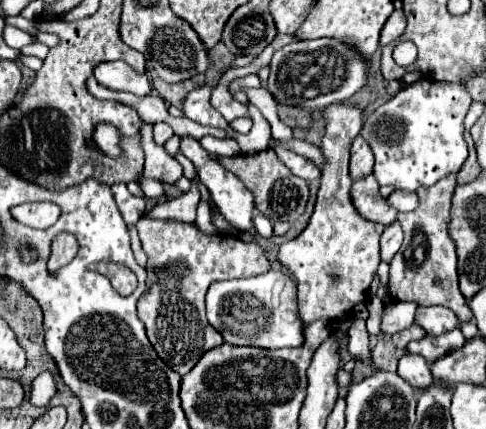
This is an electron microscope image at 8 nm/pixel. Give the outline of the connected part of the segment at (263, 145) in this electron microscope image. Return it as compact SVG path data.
M258 109L257 115L250 118L253 126L248 134L237 133L235 129L231 129L231 125L227 121L221 121L221 125L217 125L219 129L223 129L229 137L232 137L239 143L241 153L248 155L267 149L271 137L270 125Z

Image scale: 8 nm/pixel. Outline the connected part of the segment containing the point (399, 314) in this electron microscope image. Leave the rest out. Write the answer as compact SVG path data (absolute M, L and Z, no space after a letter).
M397 301L393 307L391 305L383 307L383 313L381 313L381 333L393 337L395 333L407 329L413 323L415 309L417 309L415 303L403 303L403 301Z

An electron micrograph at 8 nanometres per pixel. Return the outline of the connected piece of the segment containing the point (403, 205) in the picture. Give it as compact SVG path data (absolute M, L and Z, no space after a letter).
M397 189L387 197L387 203L391 207L395 207L397 211L413 211L417 207L417 195L411 191L399 191Z

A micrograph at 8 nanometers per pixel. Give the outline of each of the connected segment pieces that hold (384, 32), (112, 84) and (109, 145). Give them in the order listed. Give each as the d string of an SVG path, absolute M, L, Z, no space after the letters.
M395 9L391 13L391 17L387 19L385 27L381 29L381 39L379 43L381 45L389 45L393 39L397 39L401 33L403 33L403 27L405 27L405 15L401 9Z
M123 61L101 63L99 67L95 67L95 79L111 91L125 91L125 93L133 93L137 97L145 97L151 91L149 79L145 75L135 73Z
M105 123L95 129L95 143L107 155L117 155L119 153L119 133L115 133L115 129L113 127L107 127Z

